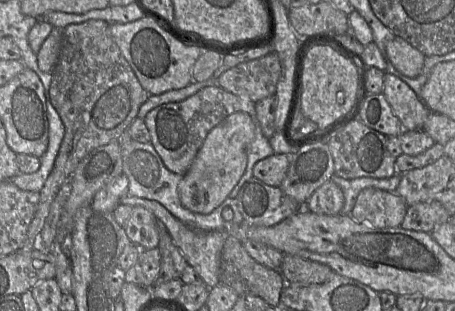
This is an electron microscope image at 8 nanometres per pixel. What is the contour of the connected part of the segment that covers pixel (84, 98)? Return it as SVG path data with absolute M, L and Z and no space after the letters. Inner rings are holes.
M90 19L62 29L59 58L51 75L50 100L64 124L65 134L53 169L39 192L40 200L26 240L18 252L30 252L39 245L50 206L78 164L92 150L119 139L149 97L114 41L109 23L103 20Z

